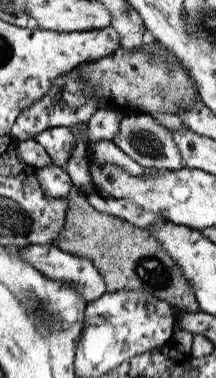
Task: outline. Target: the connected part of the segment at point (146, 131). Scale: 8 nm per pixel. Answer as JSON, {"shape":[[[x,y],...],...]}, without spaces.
{"shape":[[[143,113],[127,114],[119,124],[119,133],[112,141],[126,154],[145,168],[158,168],[159,171],[176,171],[184,167],[184,162],[173,138],[172,132],[156,122],[152,115]]]}

